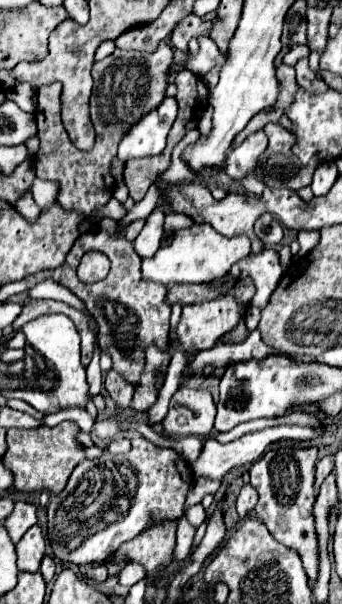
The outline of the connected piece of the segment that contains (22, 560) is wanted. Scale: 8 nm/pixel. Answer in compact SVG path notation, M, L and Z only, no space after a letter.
M32 526L22 540L16 544L16 554L18 554L18 570L20 572L36 572L42 558L44 558L46 542L42 538L40 526Z

